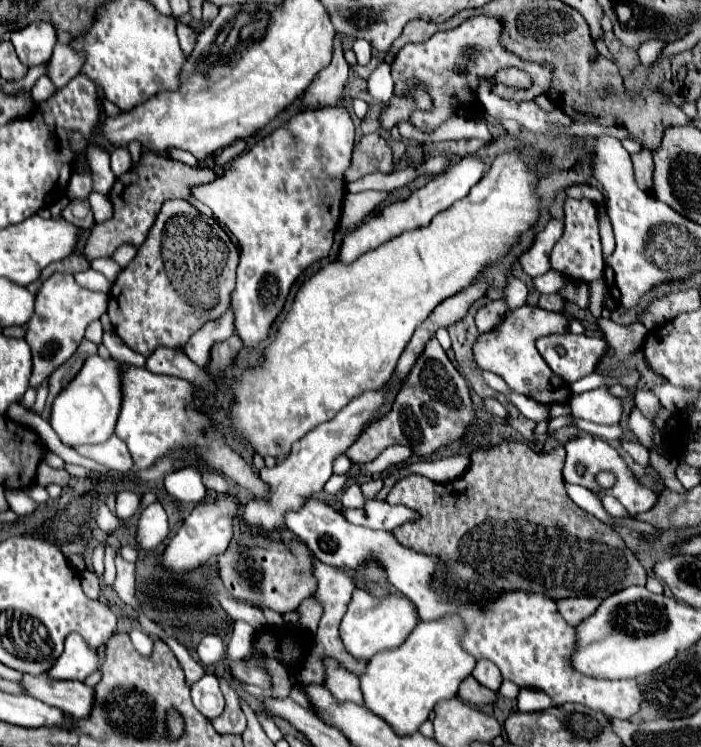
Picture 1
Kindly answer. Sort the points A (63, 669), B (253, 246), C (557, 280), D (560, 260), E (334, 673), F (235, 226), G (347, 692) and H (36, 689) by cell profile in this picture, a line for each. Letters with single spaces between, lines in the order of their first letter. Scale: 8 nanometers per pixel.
A
B F
C
D
E G
H

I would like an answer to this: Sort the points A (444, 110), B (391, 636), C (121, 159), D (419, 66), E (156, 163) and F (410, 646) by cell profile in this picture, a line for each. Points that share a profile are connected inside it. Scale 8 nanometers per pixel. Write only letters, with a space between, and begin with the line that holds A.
A D
B
C
E
F

